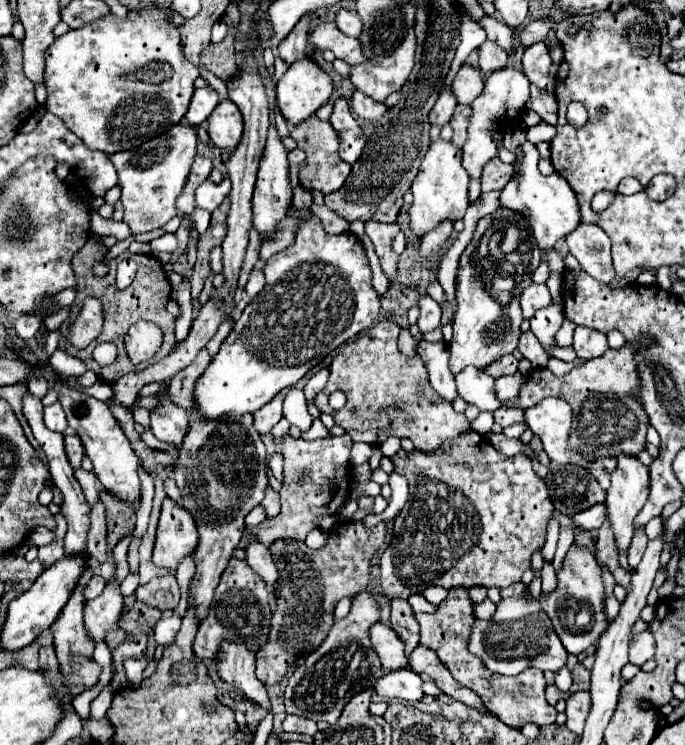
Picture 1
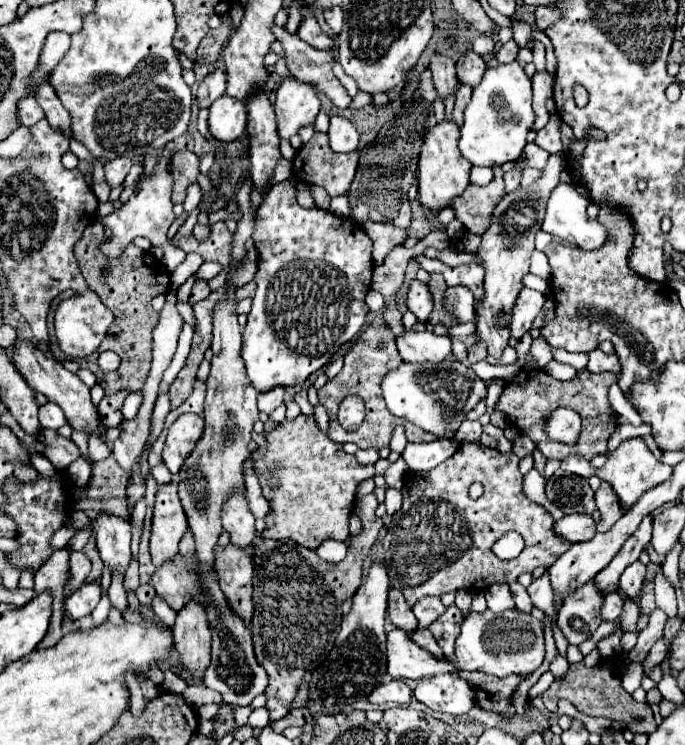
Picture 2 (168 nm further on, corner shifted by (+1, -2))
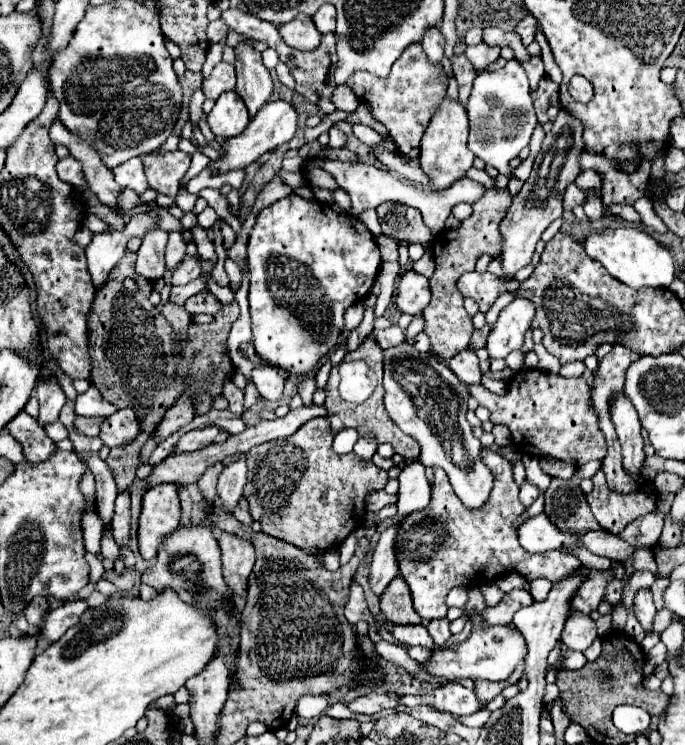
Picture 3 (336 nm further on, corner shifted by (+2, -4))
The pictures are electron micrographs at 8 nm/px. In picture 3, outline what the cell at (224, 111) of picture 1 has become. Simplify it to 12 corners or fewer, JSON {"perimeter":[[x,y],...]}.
{"perimeter":[[234,90],[224,92],[208,114],[216,136],[232,138],[250,122]]}

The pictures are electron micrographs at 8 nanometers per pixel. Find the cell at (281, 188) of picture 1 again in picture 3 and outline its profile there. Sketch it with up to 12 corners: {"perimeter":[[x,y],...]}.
{"perimeter":[[252,44],[236,48],[236,92],[256,116],[272,78]]}

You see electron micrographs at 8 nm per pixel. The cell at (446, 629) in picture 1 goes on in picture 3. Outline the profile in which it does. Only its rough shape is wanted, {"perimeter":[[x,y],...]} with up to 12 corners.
{"perimeter":[[448,618],[428,622],[436,646],[444,646],[452,636]]}

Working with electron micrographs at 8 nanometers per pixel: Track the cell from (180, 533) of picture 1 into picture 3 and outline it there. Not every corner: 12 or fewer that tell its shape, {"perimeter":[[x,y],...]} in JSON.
{"perimeter":[[158,484],[142,498],[138,548],[154,560],[180,524],[176,484]]}

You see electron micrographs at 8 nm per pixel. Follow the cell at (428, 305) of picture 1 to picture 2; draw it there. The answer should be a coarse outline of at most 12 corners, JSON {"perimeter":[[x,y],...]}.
{"perimeter":[[411,282],[407,308],[425,324],[433,296],[423,282]]}

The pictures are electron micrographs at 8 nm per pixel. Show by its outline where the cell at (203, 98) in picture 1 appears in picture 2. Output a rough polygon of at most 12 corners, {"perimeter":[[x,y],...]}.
{"perimeter":[[213,70],[199,82],[199,108],[209,108],[227,88],[223,70]]}

